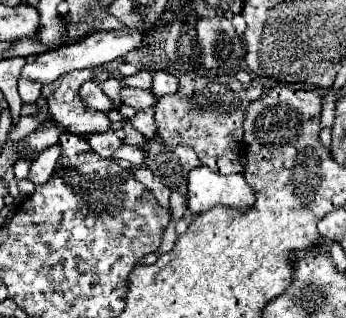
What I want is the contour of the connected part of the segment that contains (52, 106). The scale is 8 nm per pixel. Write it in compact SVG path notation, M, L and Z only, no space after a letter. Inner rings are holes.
M96 69L72 71L42 87L42 97L48 101L50 115L58 121L58 125L74 135L88 135L92 131L110 129L110 119L106 113L88 109L82 105L80 97L76 97L76 89L84 81L92 81L94 75Z

